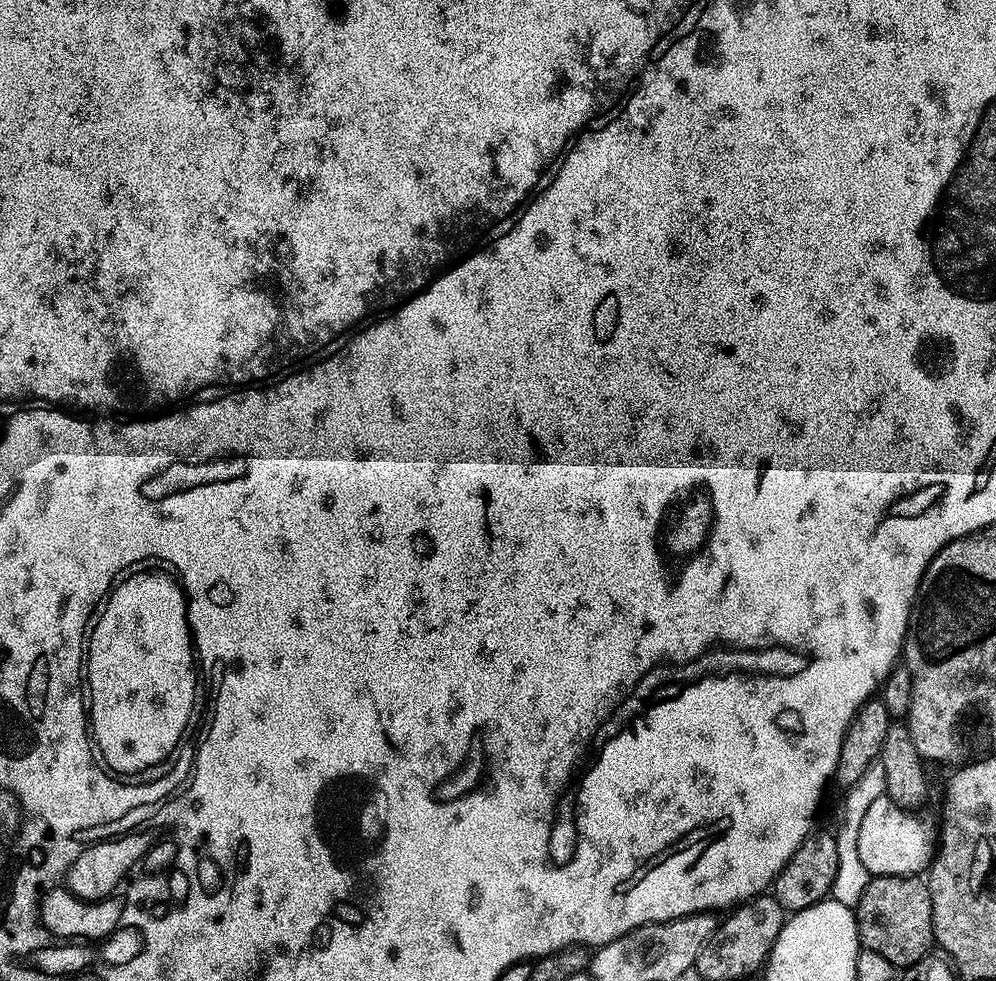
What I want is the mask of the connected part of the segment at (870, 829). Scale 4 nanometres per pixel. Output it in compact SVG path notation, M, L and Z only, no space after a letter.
M887 795L870 805L858 830L858 858L862 858L862 866L866 866L869 874L873 877L916 876L931 865L938 836L916 816L898 807Z

